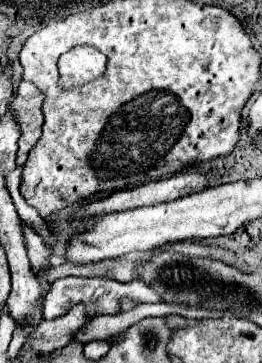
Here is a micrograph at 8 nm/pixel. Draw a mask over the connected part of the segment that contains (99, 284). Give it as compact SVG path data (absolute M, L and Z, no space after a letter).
M64 277L52 283L46 299L44 299L44 319L54 319L60 317L64 313L68 313L70 307L82 303L86 307L88 317L96 317L96 315L114 315L120 311L120 301L122 299L130 299L130 301L138 301L138 303L160 303L160 297L156 297L156 293L152 293L152 289L148 289L148 285L144 285L144 281L130 281L130 283L120 283L108 277Z

